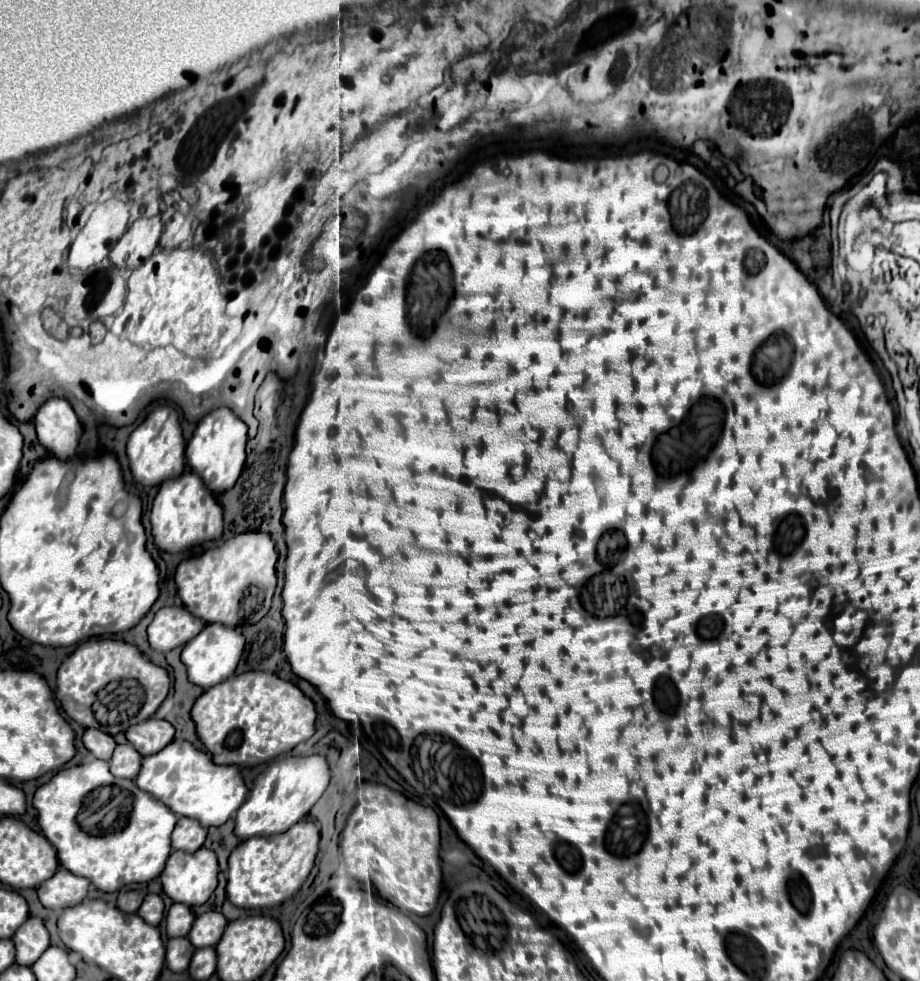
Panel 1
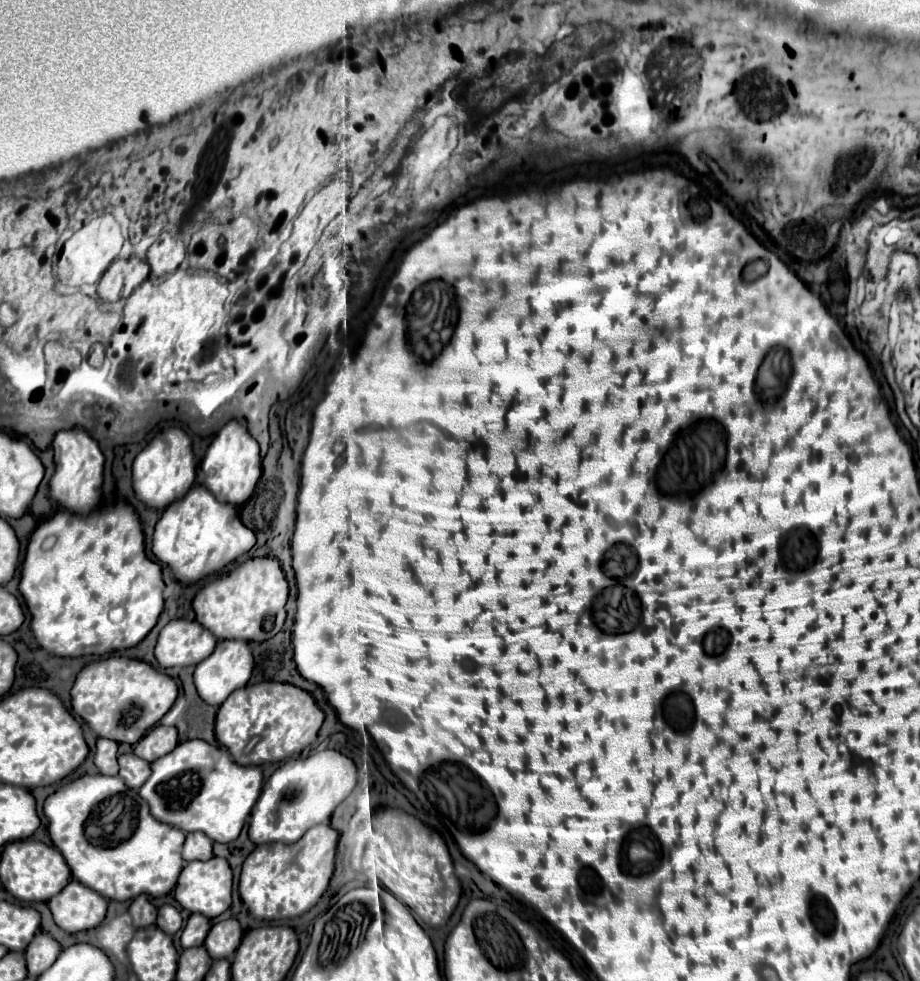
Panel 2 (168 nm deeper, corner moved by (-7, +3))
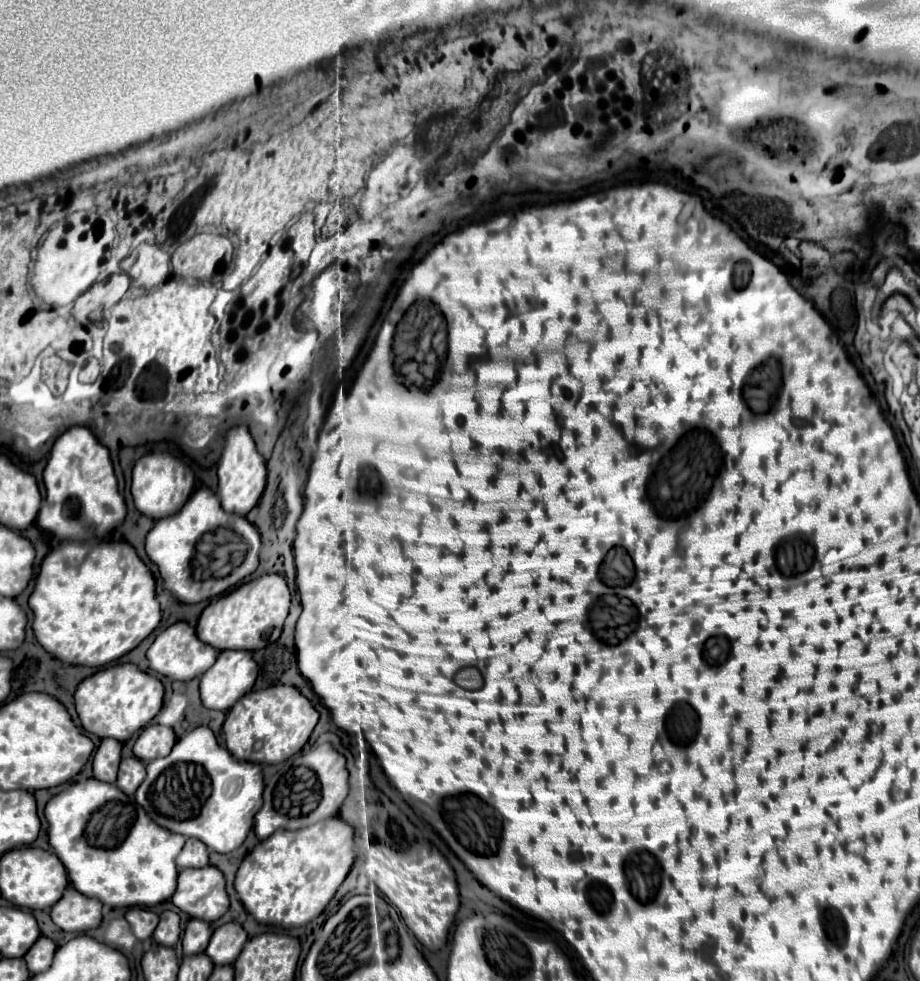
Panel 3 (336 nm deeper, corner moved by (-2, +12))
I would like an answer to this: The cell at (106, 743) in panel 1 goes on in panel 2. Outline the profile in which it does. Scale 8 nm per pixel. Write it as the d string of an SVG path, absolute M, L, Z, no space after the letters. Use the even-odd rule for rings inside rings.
M98 738L94 764L98 766L100 774L118 774L116 758L118 758L118 744L108 738Z

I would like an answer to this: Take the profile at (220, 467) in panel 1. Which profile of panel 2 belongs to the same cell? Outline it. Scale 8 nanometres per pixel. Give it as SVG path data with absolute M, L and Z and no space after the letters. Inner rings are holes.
M230 420L224 424L216 436L212 438L210 446L204 452L204 458L200 462L200 470L204 472L204 484L210 488L210 492L220 500L228 504L244 504L260 478L260 452L258 442L248 434L248 430L238 422Z

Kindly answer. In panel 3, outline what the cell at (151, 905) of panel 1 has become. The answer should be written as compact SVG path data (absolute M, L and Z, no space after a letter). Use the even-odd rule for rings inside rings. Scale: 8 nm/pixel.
M165 911L161 915L159 927L155 929L153 941L161 947L175 947L175 943L179 941L181 935L181 927L179 927L179 915L173 911Z

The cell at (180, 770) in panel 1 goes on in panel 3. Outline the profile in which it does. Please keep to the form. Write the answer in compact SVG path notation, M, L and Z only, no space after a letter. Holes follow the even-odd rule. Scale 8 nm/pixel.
M197 727L183 735L171 753L147 763L147 781L137 789L135 801L149 817L183 837L199 839L215 853L233 853L243 845L253 827L253 819L263 805L261 767L237 761L225 747L215 741L207 727Z

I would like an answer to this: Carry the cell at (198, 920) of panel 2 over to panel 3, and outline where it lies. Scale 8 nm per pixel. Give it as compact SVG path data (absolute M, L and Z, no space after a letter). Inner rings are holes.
M191 919L185 927L185 933L183 933L183 953L185 955L197 955L197 953L205 953L207 949L207 943L213 935L213 929L209 923L205 921L199 921L199 919Z

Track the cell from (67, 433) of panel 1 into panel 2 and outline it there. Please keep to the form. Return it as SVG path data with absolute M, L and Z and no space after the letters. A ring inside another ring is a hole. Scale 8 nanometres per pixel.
M74 426L70 430L56 432L52 448L56 472L50 482L50 496L54 498L54 502L78 514L86 514L88 510L96 508L102 498L102 466L104 466L104 456L98 448L98 442L90 438L90 434L84 428Z

